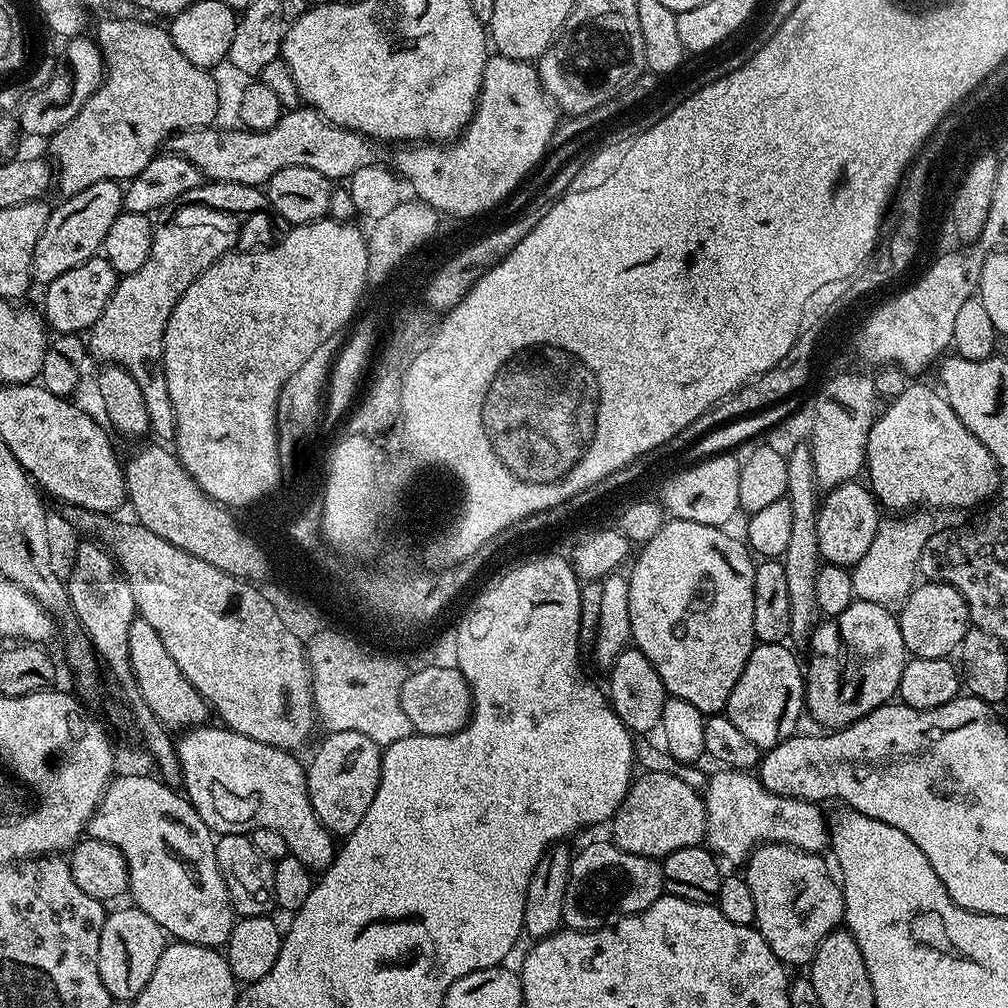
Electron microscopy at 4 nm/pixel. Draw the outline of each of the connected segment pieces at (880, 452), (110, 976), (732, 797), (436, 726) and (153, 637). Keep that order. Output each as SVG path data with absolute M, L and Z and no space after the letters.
M924 384L910 385L872 423L868 435L867 483L879 507L889 508L892 511L889 513L972 508L997 495L1002 472L995 458L966 426L962 426L958 414L954 414L948 401L933 388Z
M135 906L127 907L105 915L102 938L98 938L98 974L102 974L102 986L116 1002L131 1002L140 997L146 982L150 982L150 974L154 974L154 966L158 966L158 958L162 958L170 943L164 928L150 914Z
M717 769L703 791L707 814L705 841L707 847L721 859L741 865L759 844L790 845L802 852L821 853L830 842L827 817L817 803L786 798L762 786L760 780L744 770Z
M431 667L410 674L402 683L400 701L406 717L410 718L413 733L421 736L449 736L455 732L461 732L472 719L472 691L468 689L466 678L460 673L459 668Z
M139 618L130 626L130 666L146 706L150 706L152 713L164 723L165 728L187 730L195 725L209 723L210 709L202 694L190 686L182 670L178 670L178 662L166 654L166 646L162 646L162 638L158 638L150 622Z

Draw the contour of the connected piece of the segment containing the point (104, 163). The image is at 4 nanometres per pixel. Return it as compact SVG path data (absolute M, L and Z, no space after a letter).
M104 20L97 26L94 39L100 50L100 55L104 58L104 79L100 81L92 97L84 103L82 110L78 110L78 114L74 114L74 118L70 118L70 122L66 122L66 126L62 126L62 130L58 130L50 138L53 156L51 159L55 164L54 184L57 189L60 187L61 193L59 195L64 198L86 190L86 186L94 186L94 182L102 182L103 180L127 182L133 180L148 165L148 161L154 159L163 149L160 148L163 144L165 147L169 138L182 132L191 132L194 128L209 127L215 121L218 112L218 89L211 71L207 68L194 66L194 62L190 62L190 58L186 58L186 54L182 54L182 50L178 50L178 46L174 46L171 31L167 27L159 28L156 24L143 24L140 20Z

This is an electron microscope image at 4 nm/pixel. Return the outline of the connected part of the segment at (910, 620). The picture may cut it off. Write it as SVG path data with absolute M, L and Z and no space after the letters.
M917 583L908 595L903 597L900 606L898 619L902 630L902 642L906 646L909 657L938 658L939 660L951 657L959 649L965 634L968 633L966 598L949 584Z

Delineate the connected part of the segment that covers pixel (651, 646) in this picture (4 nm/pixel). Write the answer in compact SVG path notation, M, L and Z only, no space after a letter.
M669 519L661 529L649 541L642 544L640 553L635 553L631 561L632 573L627 573L629 584L629 612L630 612L630 630L632 631L631 643L658 670L658 678L662 678L664 691L669 697L676 697L690 702L690 705L696 706L703 714L720 714L728 707L730 690L734 690L734 682L742 678L742 670L750 658L752 649L757 643L754 634L754 563L753 553L750 551L747 543L743 539L735 540L724 528L715 528L706 526L702 522L686 522L685 520Z

